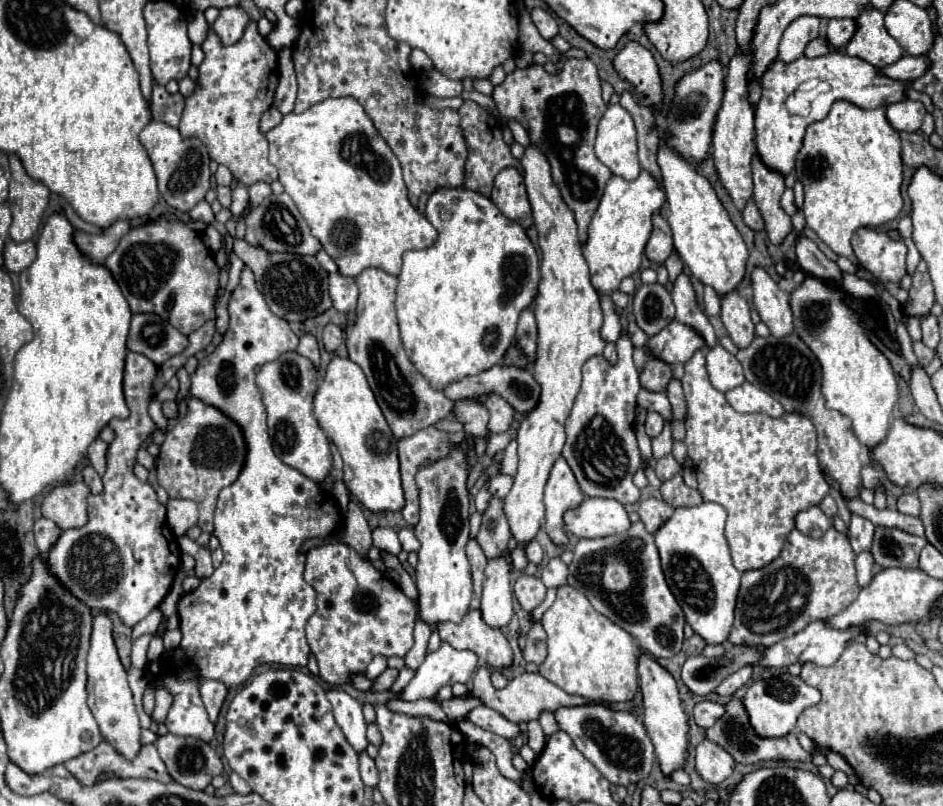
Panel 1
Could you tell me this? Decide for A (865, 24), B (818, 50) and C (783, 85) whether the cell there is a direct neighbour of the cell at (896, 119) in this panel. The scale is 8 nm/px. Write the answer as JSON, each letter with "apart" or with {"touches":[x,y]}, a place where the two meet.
{"A":"apart","B":"apart","C":{"touches":[896,102]}}

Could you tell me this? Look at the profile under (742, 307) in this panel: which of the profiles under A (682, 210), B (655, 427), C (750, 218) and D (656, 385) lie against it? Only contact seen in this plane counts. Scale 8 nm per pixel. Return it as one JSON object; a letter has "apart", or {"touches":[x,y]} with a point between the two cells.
{"A":{"touches":[729,293]},"B":"apart","C":"apart","D":"apart"}

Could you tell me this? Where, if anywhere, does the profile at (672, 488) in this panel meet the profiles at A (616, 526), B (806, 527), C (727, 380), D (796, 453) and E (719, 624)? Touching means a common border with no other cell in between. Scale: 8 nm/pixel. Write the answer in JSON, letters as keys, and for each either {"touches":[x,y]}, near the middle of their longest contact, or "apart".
{"A":"apart","B":"apart","C":"apart","D":{"touches":[699,494]},"E":{"touches":[689,506]}}

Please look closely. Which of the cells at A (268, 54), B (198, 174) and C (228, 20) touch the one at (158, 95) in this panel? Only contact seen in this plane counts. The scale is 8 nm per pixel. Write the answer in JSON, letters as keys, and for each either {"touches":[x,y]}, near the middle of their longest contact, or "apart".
{"A":{"touches":[181,112]},"B":{"touches":[165,122]},"C":"apart"}

